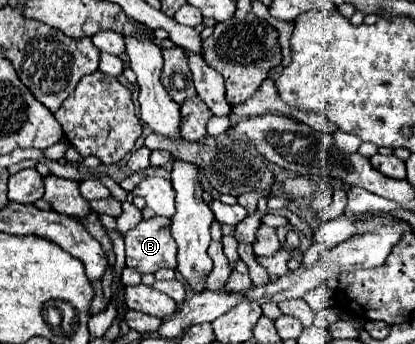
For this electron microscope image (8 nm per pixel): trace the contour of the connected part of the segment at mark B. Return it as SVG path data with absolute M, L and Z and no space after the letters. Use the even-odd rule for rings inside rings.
M168 218L142 220L126 232L126 266L140 274L154 274L160 268L176 266L176 242L168 232Z

